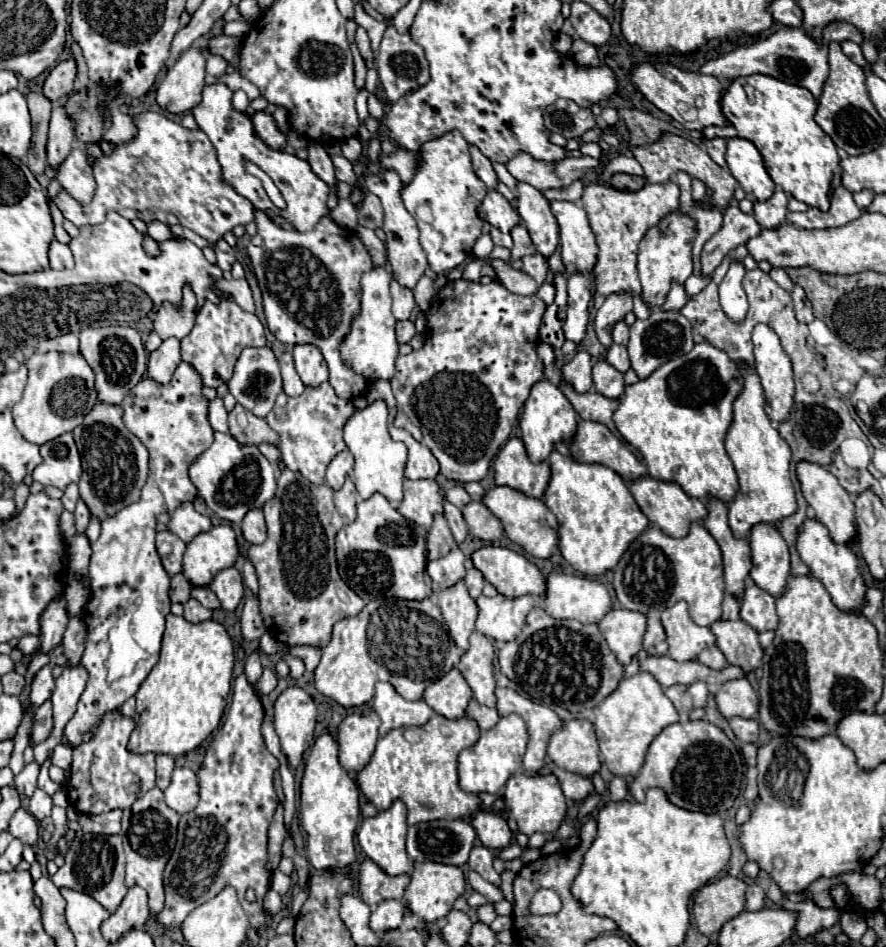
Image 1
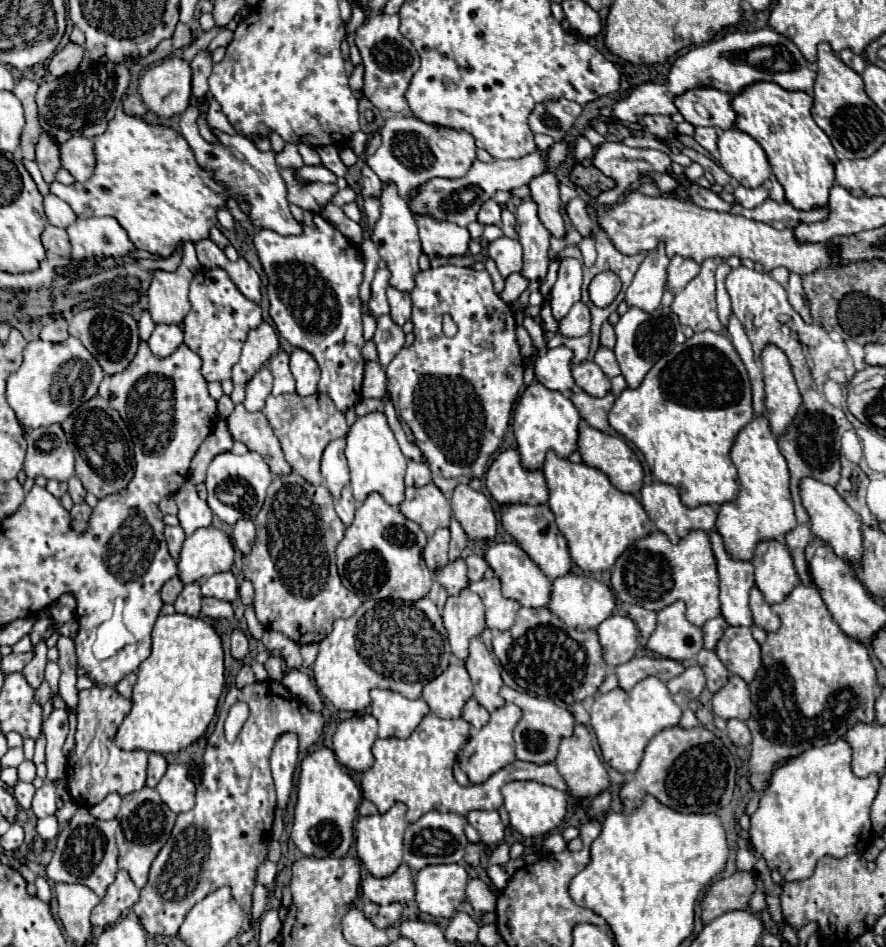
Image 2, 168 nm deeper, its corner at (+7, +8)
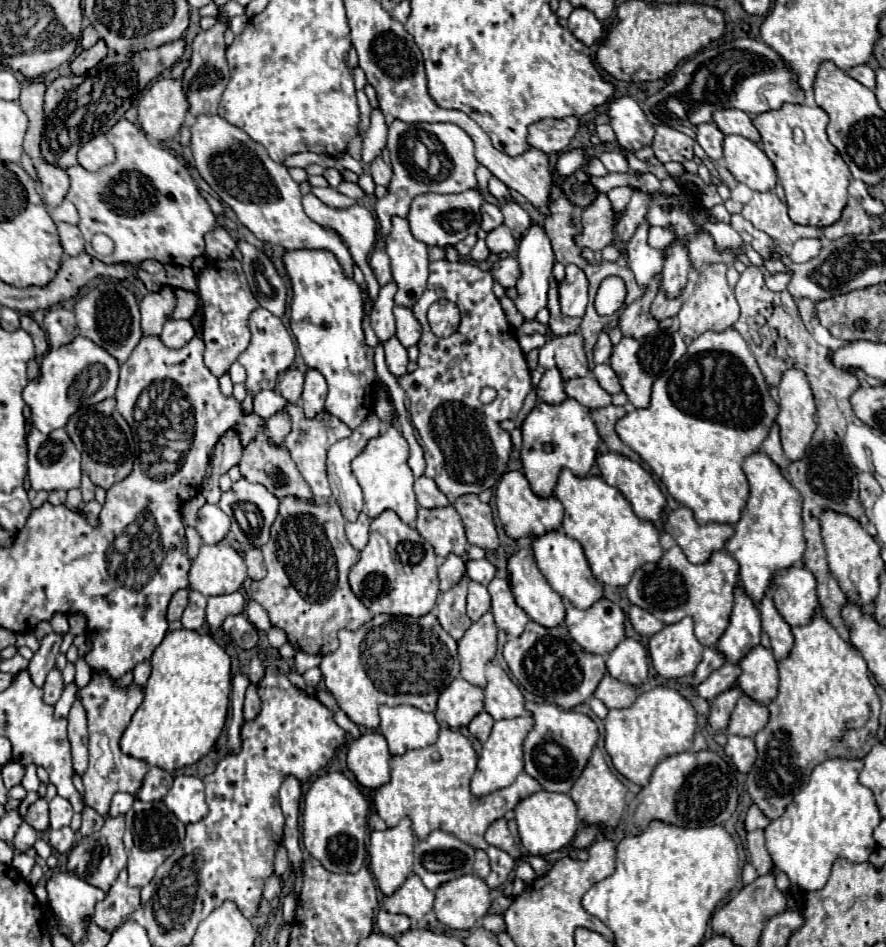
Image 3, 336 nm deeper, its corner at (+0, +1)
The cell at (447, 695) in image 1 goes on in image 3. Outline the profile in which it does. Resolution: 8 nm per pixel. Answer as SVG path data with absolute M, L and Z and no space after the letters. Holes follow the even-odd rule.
M457 676L439 696L435 718L445 728L467 726L483 710L483 700L485 694L479 686Z

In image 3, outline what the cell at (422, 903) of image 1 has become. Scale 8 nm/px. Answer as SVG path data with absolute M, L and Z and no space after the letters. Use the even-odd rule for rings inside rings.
M475 874L443 884L435 892L435 916L451 930L471 930L491 908L493 892Z

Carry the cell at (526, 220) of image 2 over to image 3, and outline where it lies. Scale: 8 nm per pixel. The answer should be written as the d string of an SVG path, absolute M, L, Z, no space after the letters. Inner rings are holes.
M531 226L531 230L521 238L519 248L517 248L517 260L519 260L521 276L519 276L517 286L515 286L515 288L517 288L515 306L517 306L517 310L523 314L525 320L535 320L537 312L539 312L541 308L545 308L545 304L547 304L549 278L553 276L553 274L551 274L551 268L553 268L553 262L555 262L551 242L549 242L549 238L547 238L547 234L543 232L541 226Z

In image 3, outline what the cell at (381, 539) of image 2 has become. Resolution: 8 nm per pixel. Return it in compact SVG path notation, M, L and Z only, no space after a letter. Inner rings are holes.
M385 510L371 520L369 544L349 572L349 584L373 614L425 616L433 610L439 596L435 550L417 530L403 524L393 510Z

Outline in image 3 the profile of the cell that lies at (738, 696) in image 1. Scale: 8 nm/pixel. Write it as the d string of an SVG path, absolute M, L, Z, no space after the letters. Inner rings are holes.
M741 694L737 700L737 706L731 714L731 722L729 722L727 732L735 734L735 736L753 738L765 726L767 726L767 708L757 704L749 696Z

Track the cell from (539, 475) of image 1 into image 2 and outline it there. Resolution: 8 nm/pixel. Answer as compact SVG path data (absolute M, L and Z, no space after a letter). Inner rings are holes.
M516 449L502 451L486 473L486 487L496 503L526 503L540 505L548 501L548 489L542 471L522 467Z

